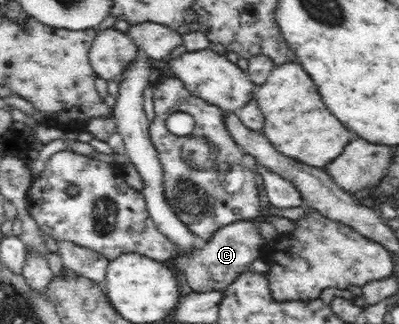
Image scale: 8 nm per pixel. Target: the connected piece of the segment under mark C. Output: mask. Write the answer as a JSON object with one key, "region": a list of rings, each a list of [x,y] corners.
{"region":[[[253,218],[225,225],[203,248],[193,249],[190,255],[178,258],[177,266],[185,274],[191,292],[223,291],[242,272],[249,271],[249,266],[260,257],[264,245],[265,238],[260,234],[259,223],[260,220]]]}

